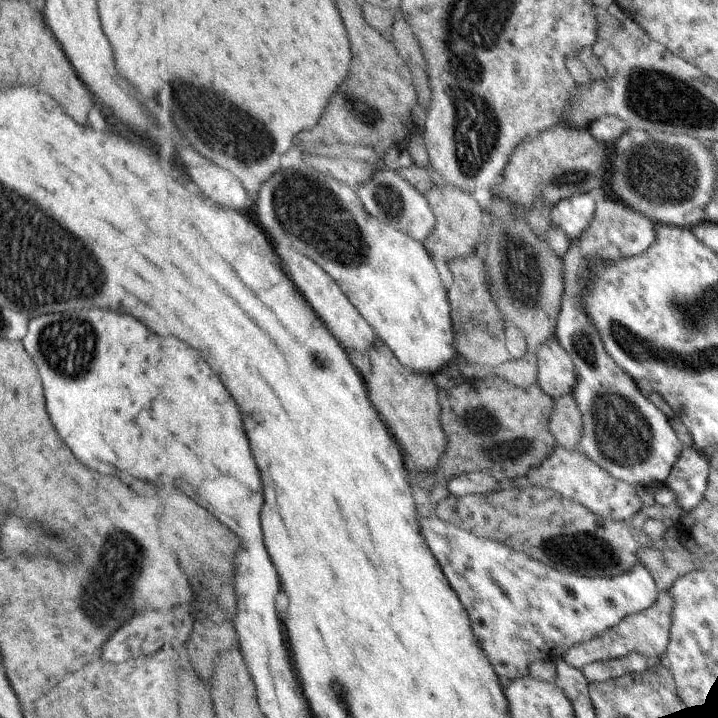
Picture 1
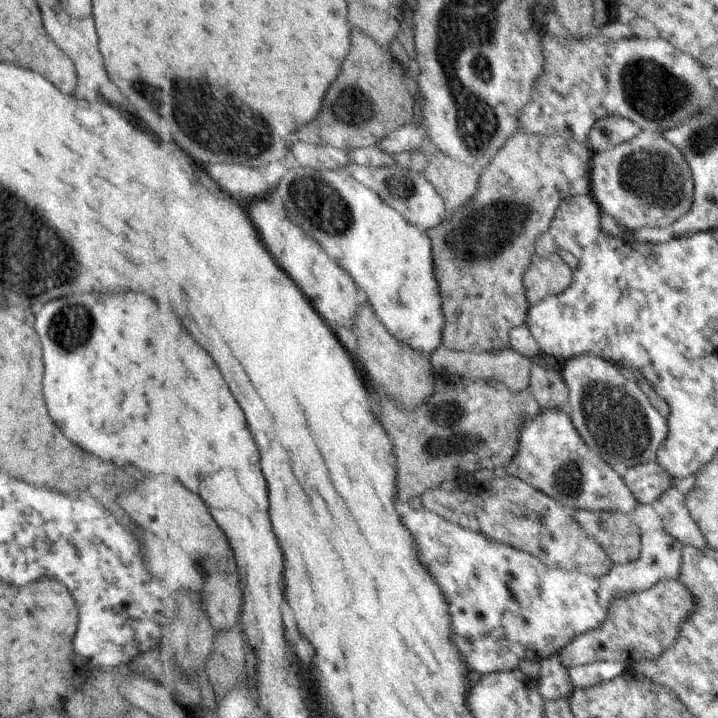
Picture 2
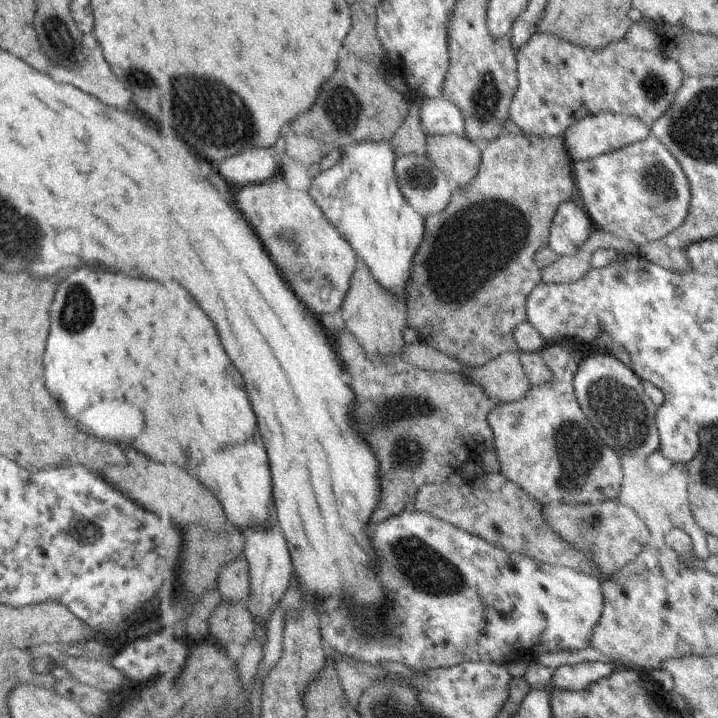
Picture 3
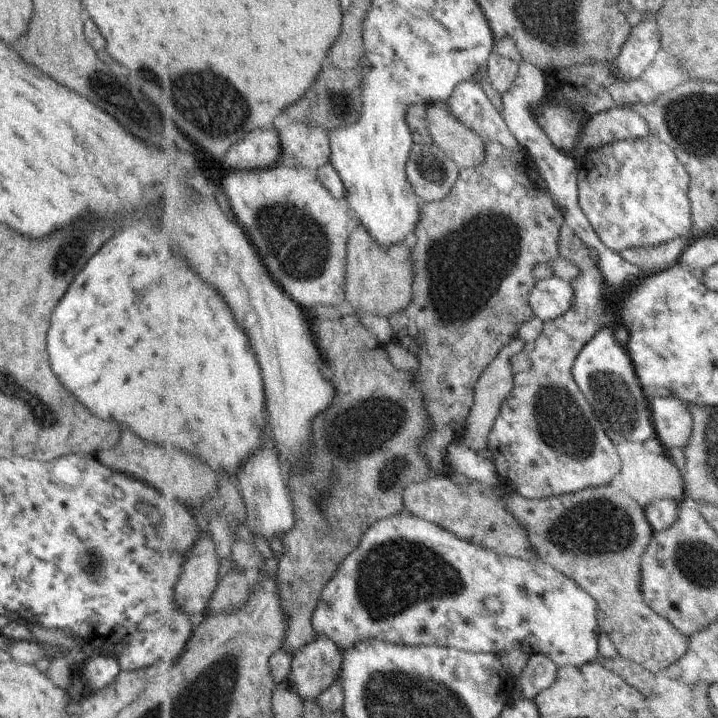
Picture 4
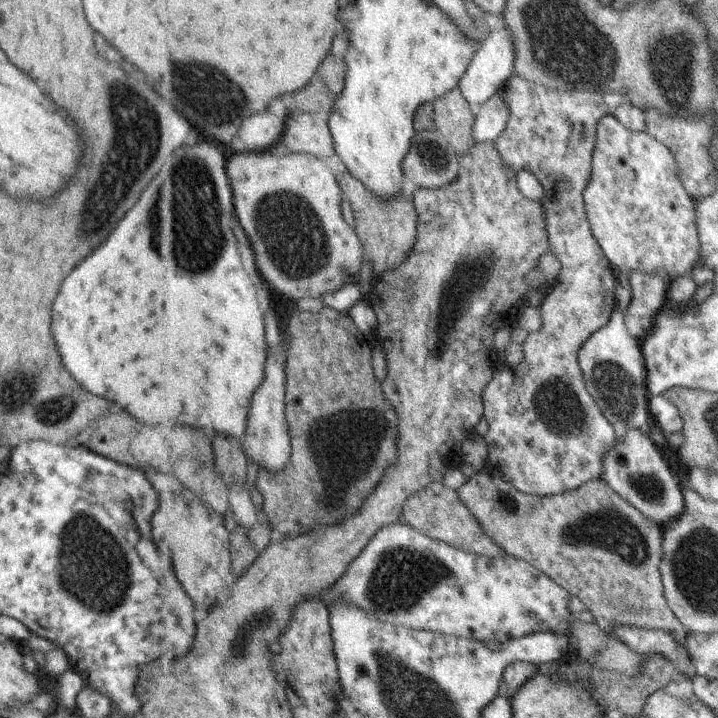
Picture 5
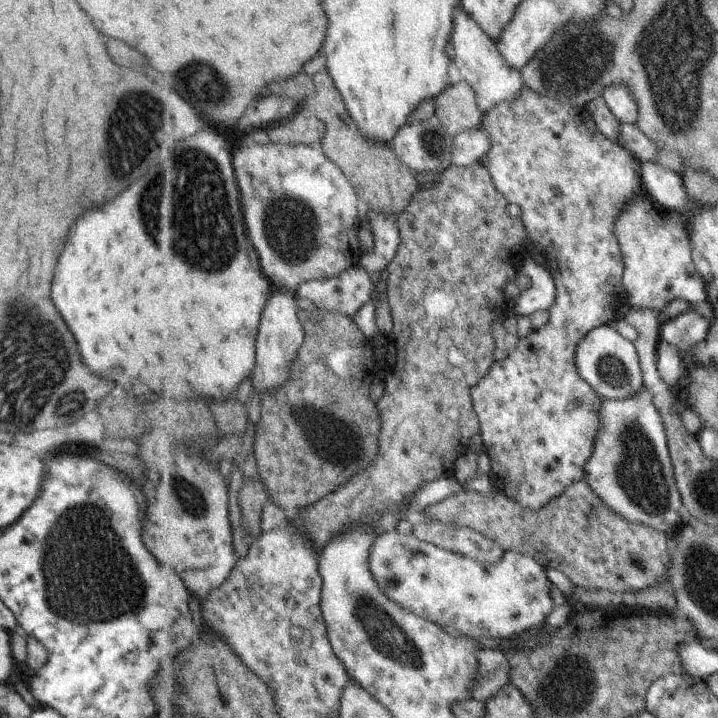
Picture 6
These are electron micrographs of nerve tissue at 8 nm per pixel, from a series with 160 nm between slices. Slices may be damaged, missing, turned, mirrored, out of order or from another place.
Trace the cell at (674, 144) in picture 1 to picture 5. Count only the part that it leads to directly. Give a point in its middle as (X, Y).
(645, 221)

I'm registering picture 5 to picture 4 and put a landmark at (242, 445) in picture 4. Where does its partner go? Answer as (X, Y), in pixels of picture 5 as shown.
(242, 445)

